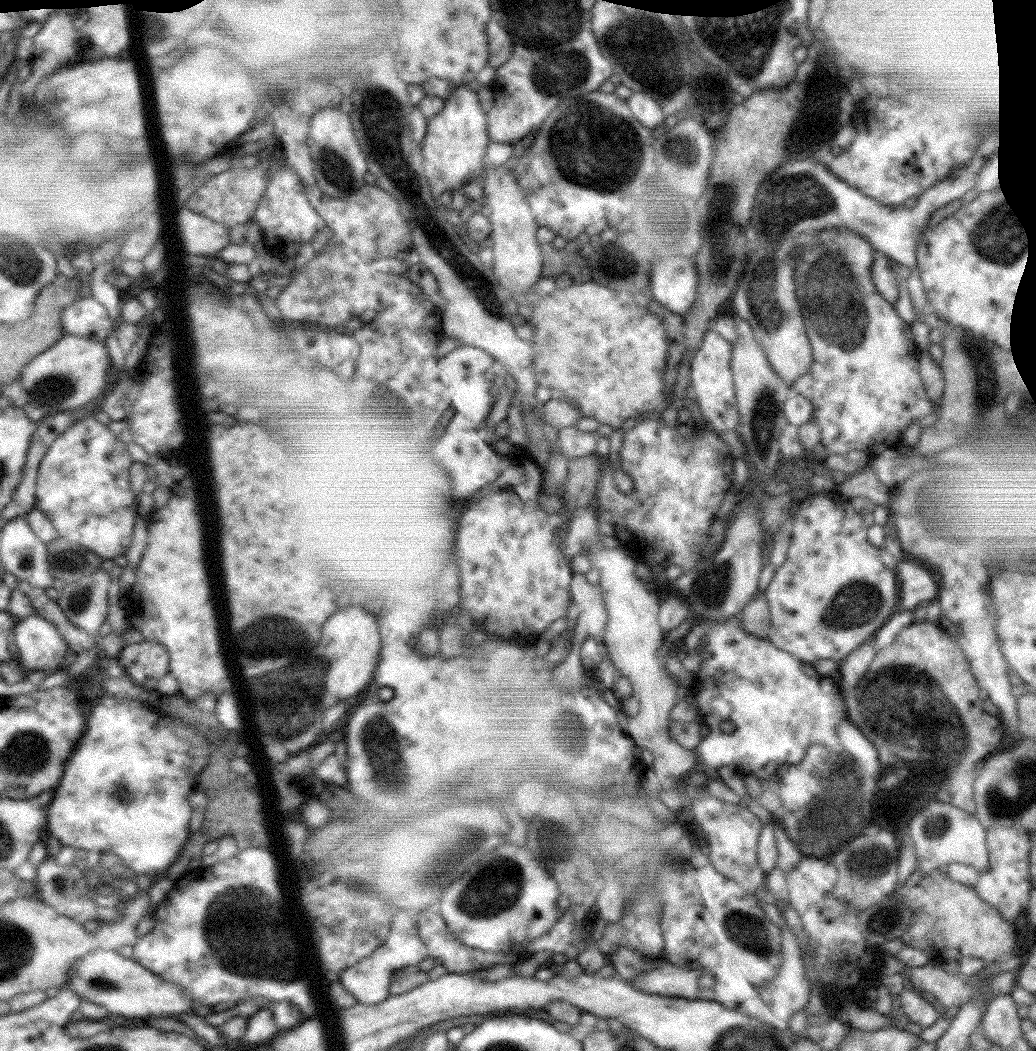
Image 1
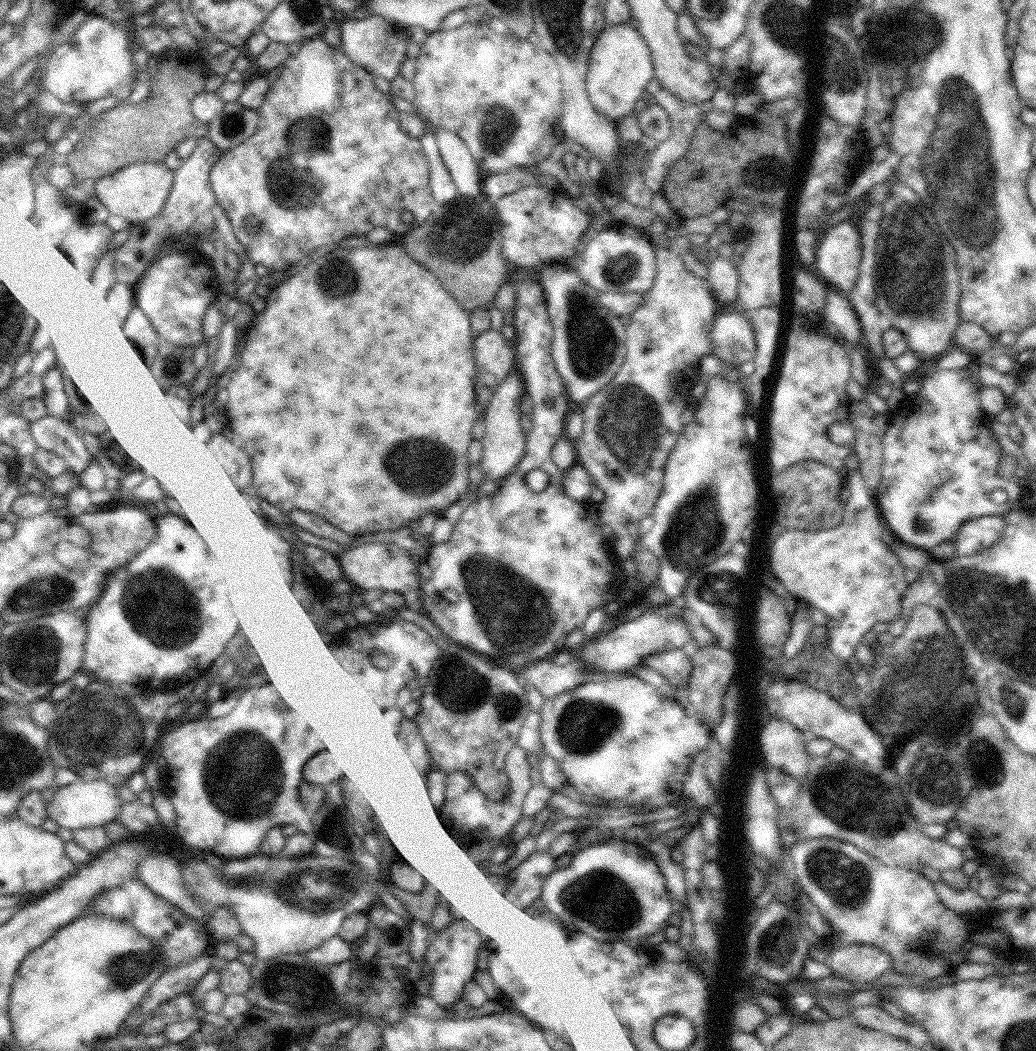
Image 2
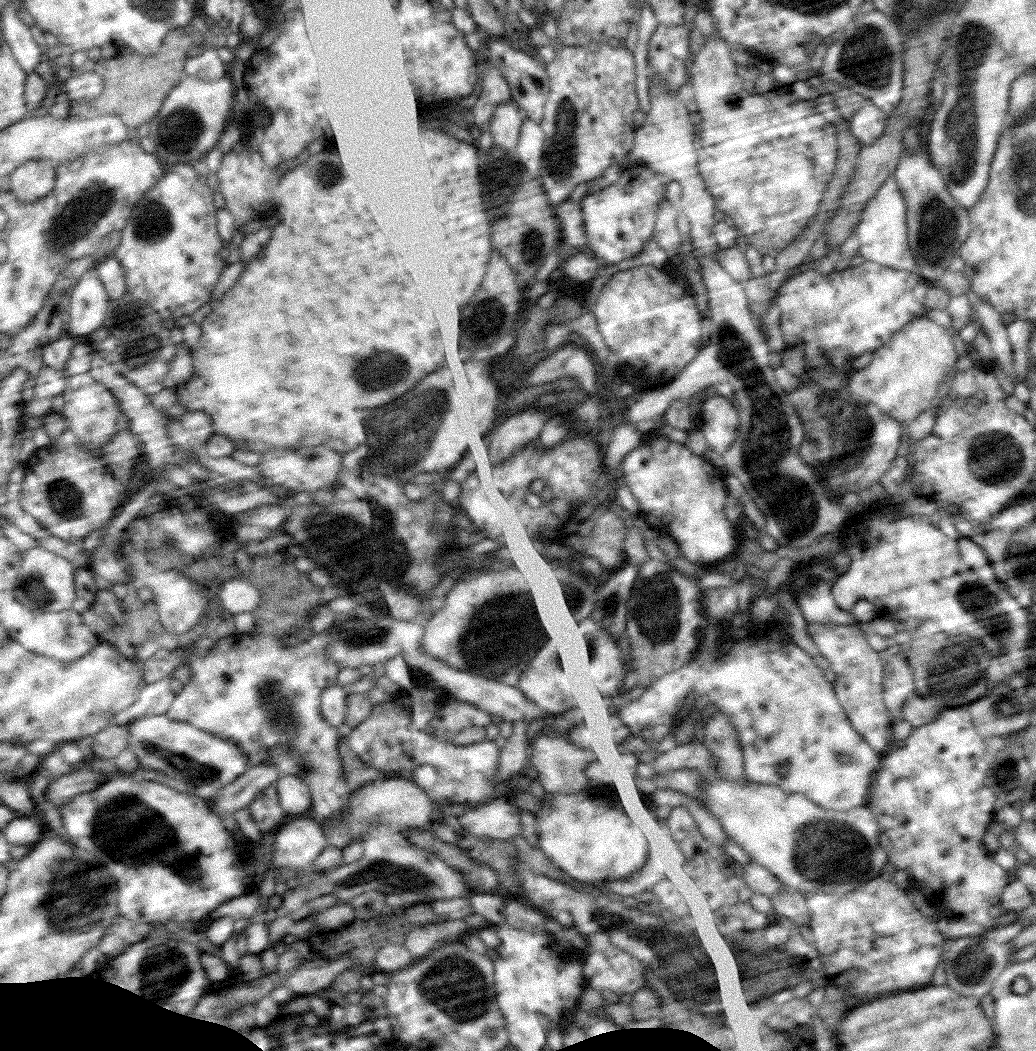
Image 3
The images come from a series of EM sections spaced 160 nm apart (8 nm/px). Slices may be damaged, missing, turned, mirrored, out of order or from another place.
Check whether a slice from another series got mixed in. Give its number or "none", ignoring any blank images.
none

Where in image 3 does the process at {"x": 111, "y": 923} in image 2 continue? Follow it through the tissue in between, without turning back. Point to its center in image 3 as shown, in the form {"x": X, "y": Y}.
{"x": 58, "y": 903}

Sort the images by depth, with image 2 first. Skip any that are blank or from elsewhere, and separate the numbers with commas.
2, 1, 3

